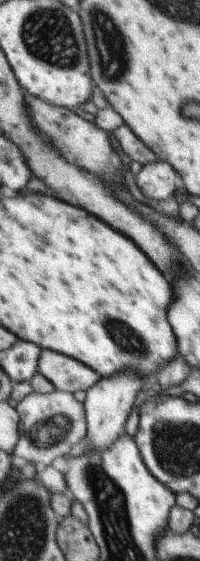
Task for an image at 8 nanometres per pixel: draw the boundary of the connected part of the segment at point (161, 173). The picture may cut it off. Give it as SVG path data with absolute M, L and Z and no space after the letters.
M166 161L145 164L135 177L139 190L149 199L169 199L175 193L177 173Z

